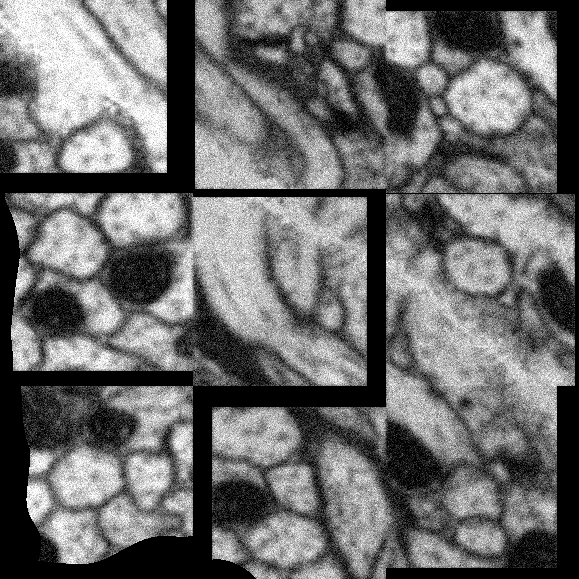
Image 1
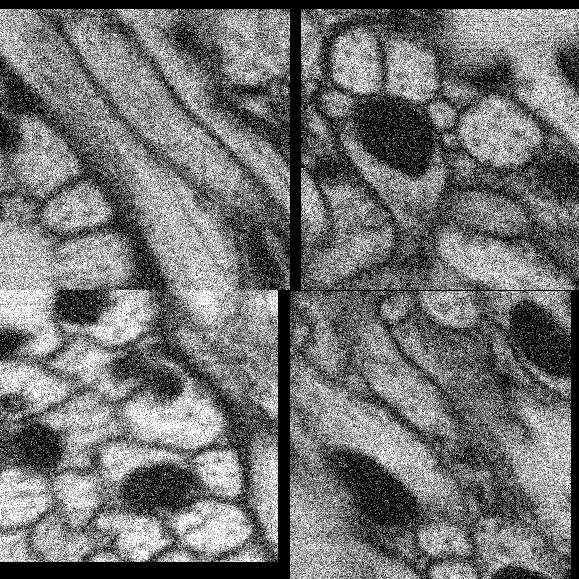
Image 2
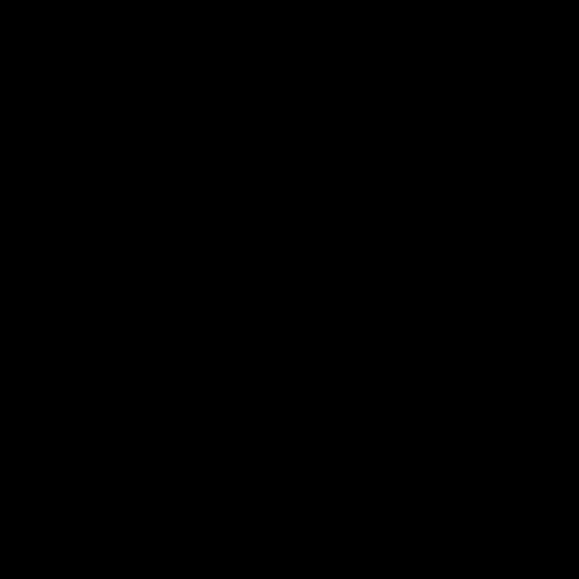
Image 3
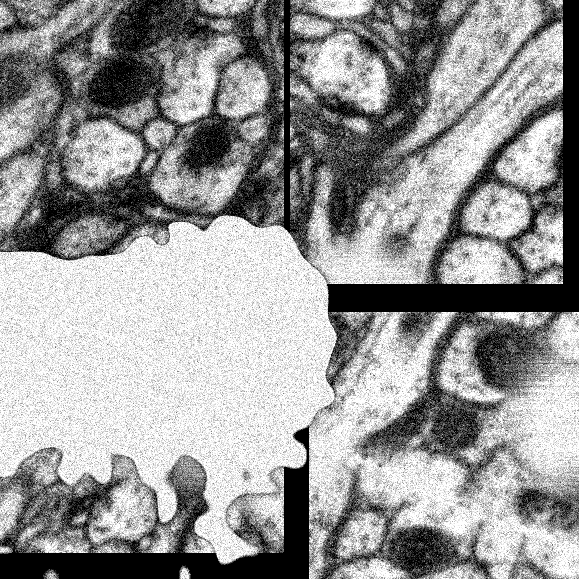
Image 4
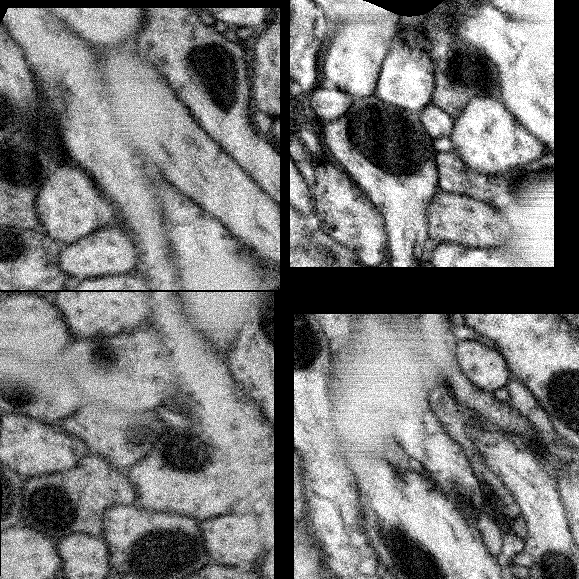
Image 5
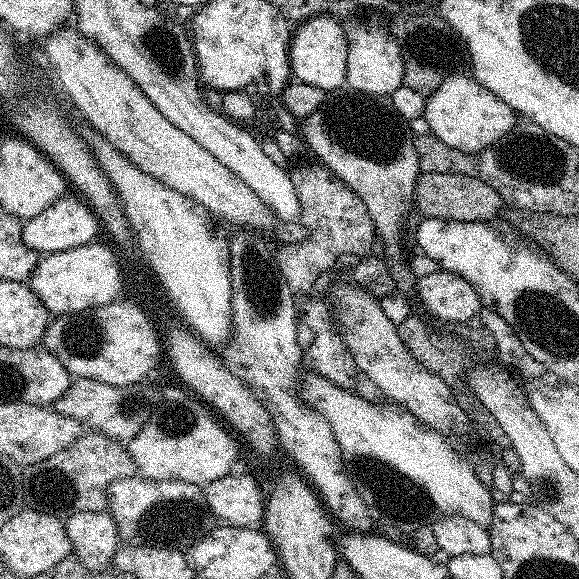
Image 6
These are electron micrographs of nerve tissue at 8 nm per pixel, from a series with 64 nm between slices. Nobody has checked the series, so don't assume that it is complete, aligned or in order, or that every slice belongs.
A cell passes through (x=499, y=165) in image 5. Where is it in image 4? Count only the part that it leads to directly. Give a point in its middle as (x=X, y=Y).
(x=101, y=157)

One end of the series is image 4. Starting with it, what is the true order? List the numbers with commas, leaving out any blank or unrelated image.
4, 1, 2, 6, 5

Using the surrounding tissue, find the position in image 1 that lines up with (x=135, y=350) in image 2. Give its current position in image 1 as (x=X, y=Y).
(x=192, y=329)

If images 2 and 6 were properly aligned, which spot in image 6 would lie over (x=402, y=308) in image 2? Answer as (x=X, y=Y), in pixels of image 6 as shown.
(x=405, y=305)

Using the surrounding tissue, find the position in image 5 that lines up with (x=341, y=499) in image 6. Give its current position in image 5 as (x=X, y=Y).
(x=350, y=553)

